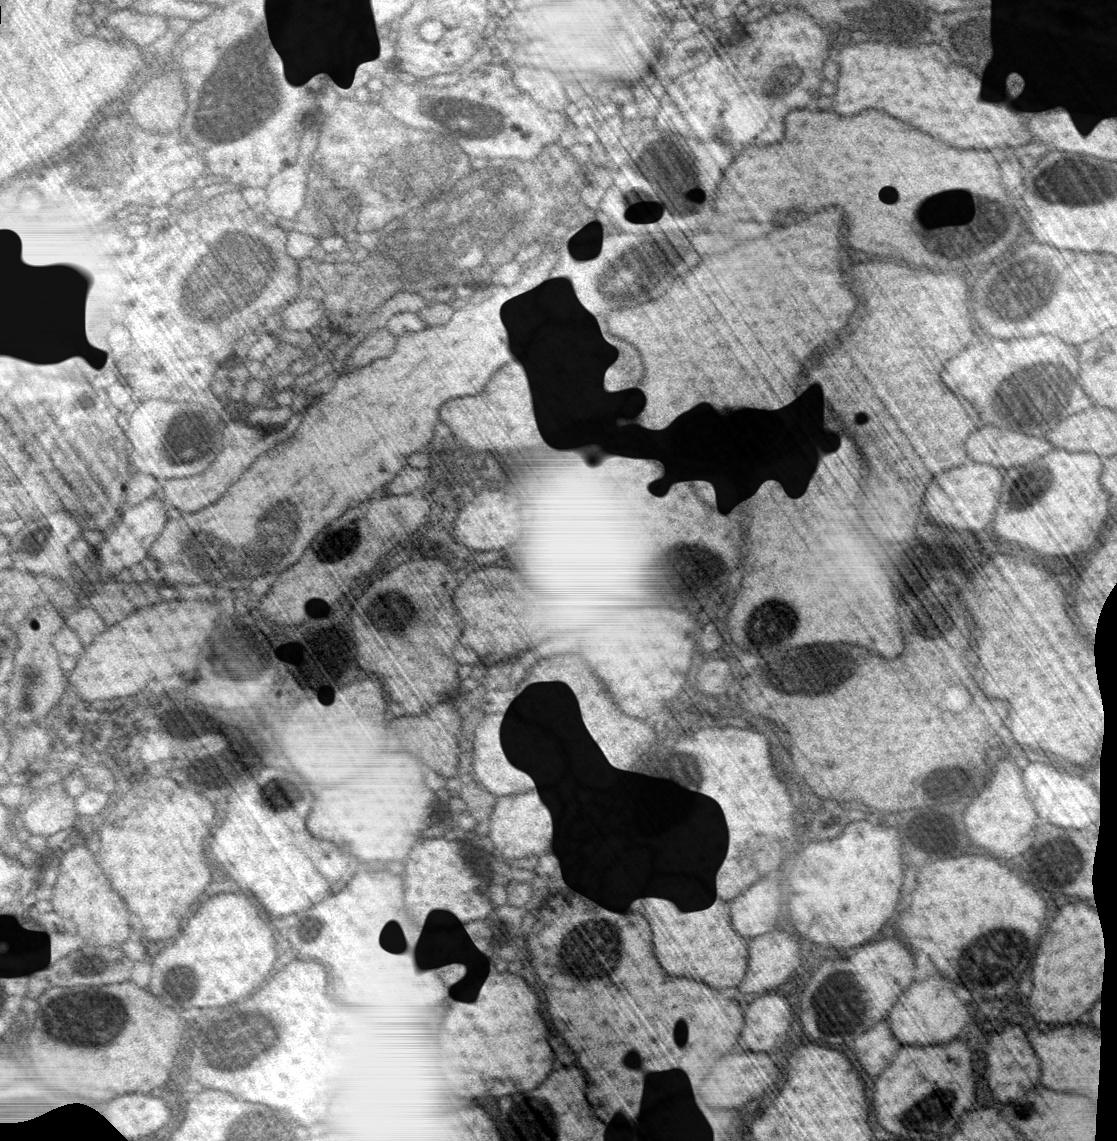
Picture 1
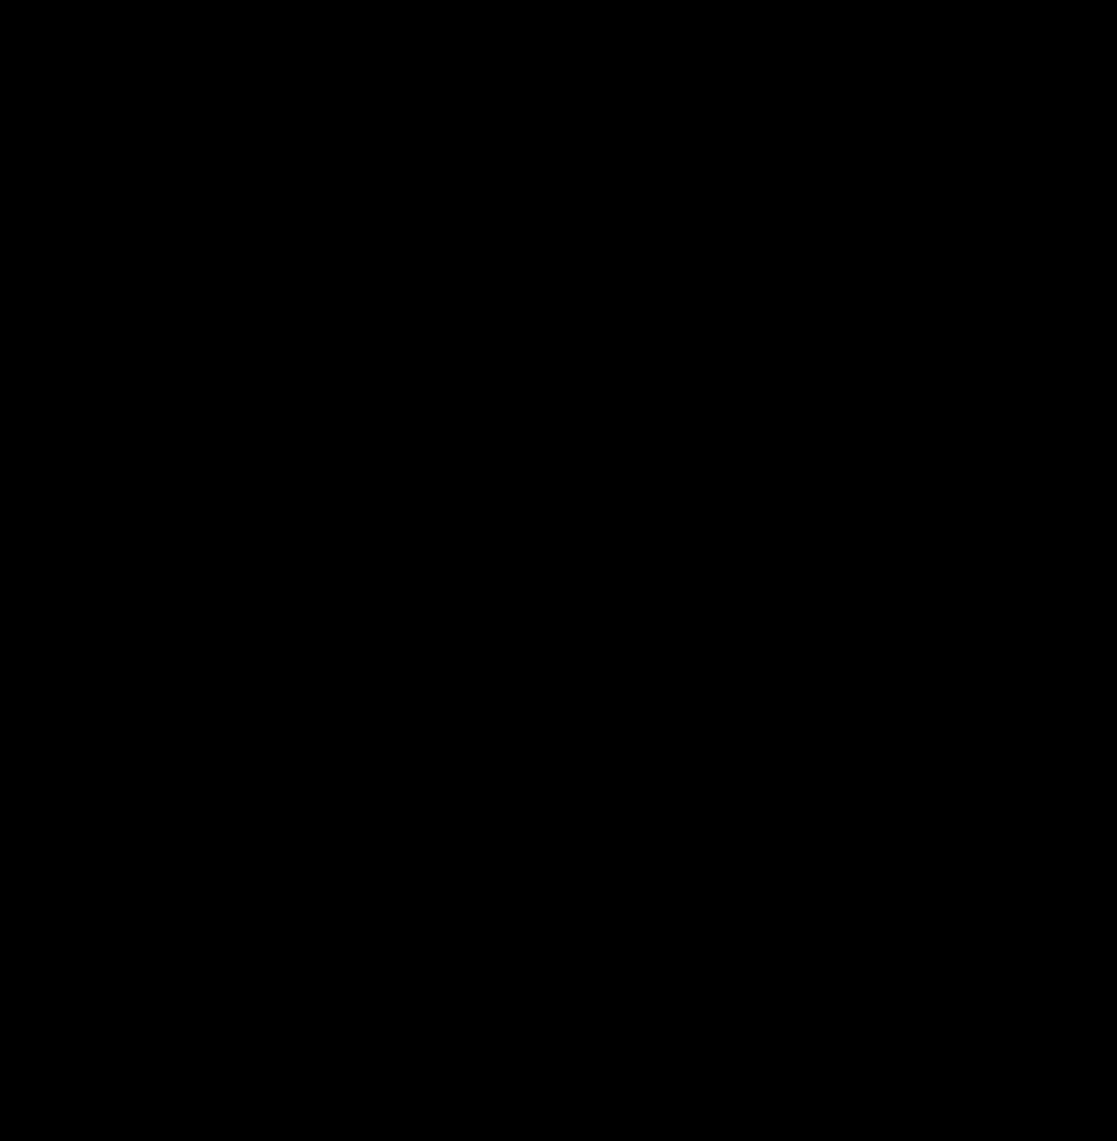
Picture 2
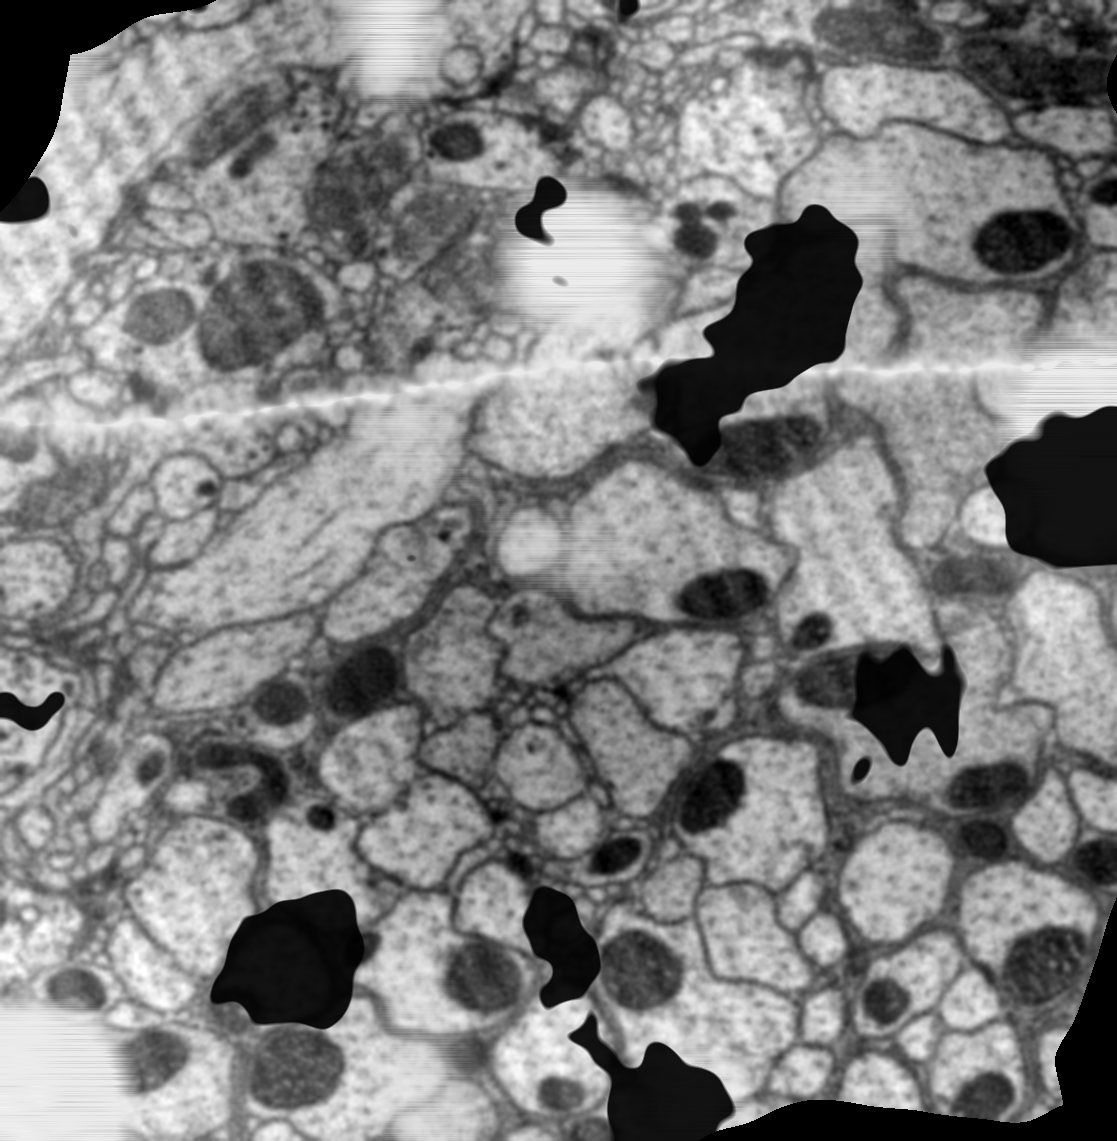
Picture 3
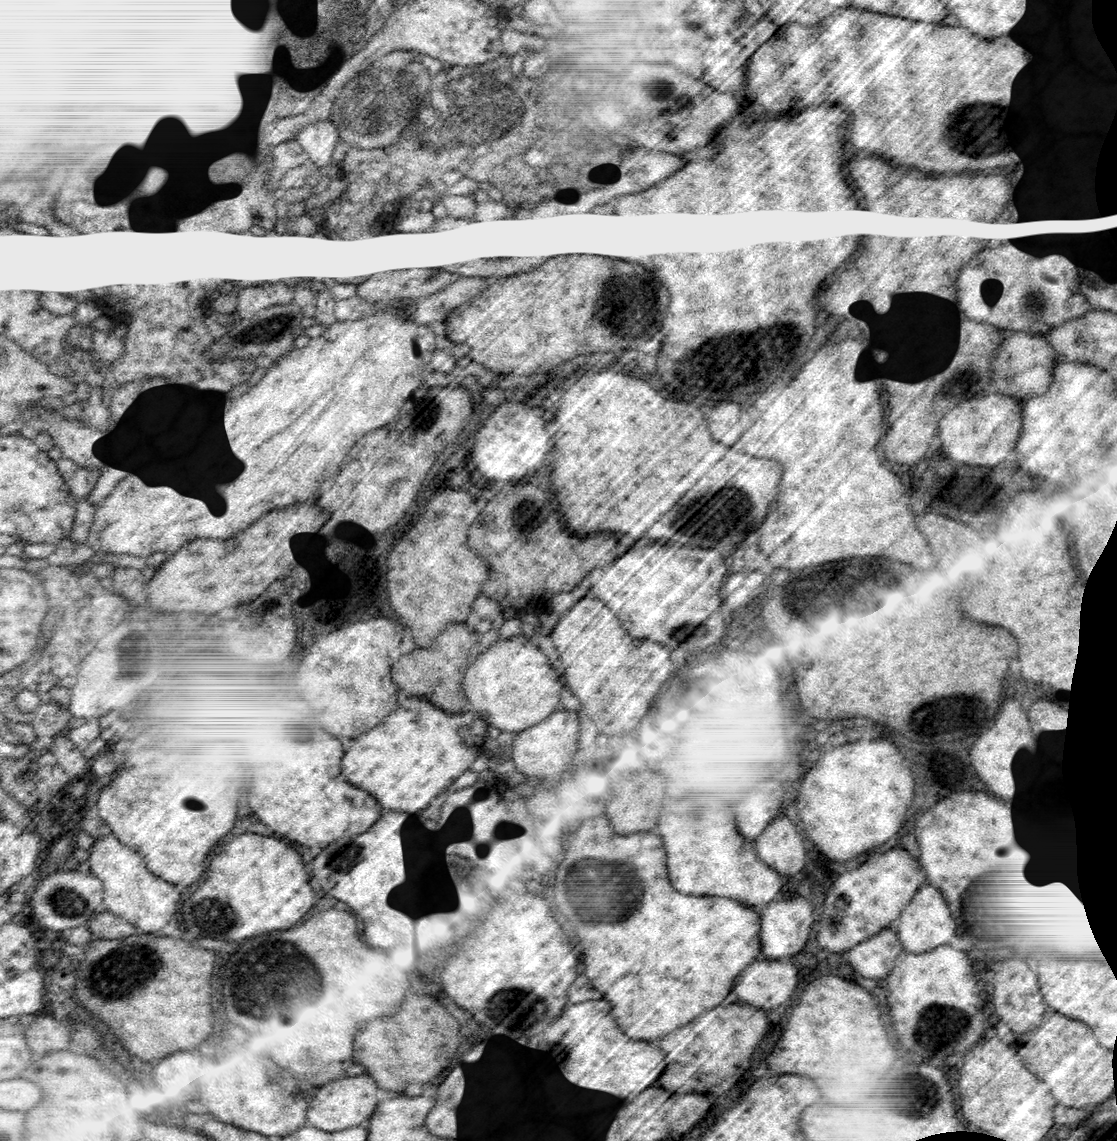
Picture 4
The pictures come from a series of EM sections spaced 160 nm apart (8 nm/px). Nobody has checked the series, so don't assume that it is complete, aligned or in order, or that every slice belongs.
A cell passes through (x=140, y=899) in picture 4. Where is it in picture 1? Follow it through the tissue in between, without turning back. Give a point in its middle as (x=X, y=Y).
(x=82, y=894)

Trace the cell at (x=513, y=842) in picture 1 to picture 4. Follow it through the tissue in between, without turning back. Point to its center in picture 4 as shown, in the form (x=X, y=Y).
(x=542, y=751)

